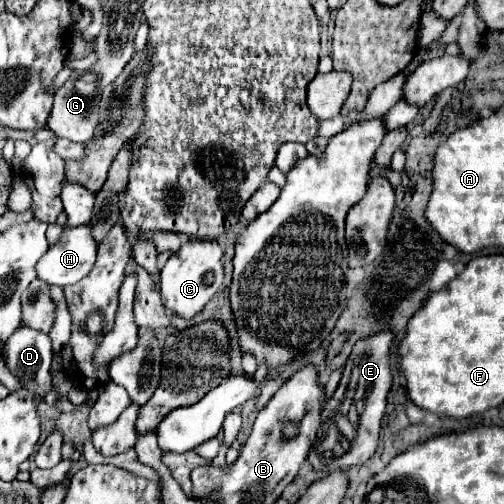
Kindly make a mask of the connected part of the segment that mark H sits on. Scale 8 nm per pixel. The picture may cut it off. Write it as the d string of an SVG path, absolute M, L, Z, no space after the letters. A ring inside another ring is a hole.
M91 224L65 228L61 238L37 262L39 280L65 288L87 276L97 256L97 244L91 232Z

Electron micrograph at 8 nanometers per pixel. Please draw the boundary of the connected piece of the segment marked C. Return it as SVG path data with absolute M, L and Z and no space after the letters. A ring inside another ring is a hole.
M187 240L161 270L163 306L183 318L191 318L203 310L223 282L223 248L217 240Z

